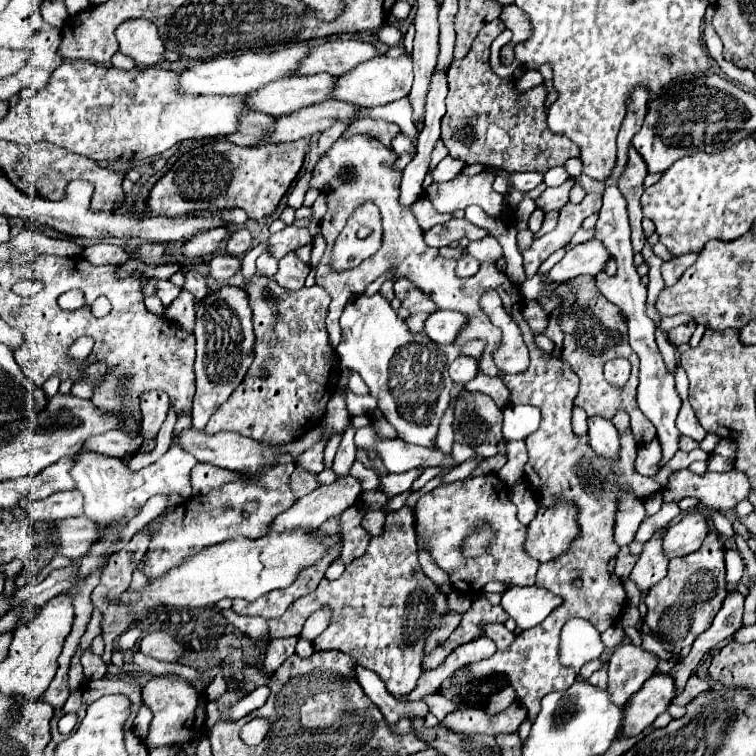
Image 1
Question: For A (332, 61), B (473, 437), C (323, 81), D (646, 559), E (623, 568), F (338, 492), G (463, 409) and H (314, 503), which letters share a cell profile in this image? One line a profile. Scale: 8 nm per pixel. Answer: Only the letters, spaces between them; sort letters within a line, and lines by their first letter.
A
B G
C
D
E
F H

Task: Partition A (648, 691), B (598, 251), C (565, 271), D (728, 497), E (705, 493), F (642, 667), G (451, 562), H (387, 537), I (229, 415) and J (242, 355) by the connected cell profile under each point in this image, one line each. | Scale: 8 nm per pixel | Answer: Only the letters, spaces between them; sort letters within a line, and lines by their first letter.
A
B C
D E
F
G
H
I
J

